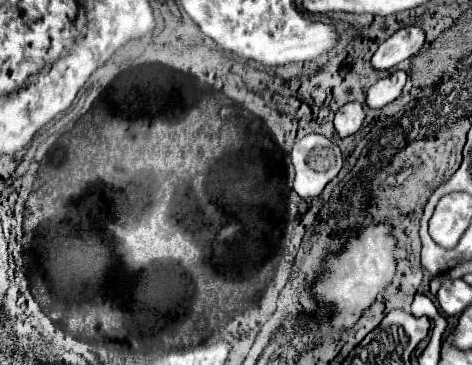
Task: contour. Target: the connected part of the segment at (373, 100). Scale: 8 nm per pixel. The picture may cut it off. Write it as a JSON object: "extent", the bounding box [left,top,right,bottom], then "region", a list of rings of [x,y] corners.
{"extent":[367,71,405,109],"region":[[[393,71],[387,77],[381,77],[375,85],[367,89],[367,105],[371,109],[381,109],[387,103],[395,101],[401,95],[401,89],[405,85],[405,71]]]}

